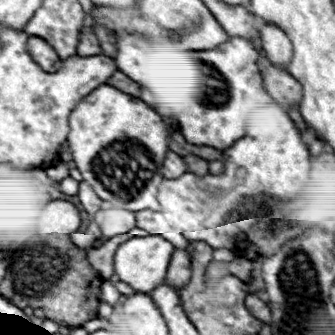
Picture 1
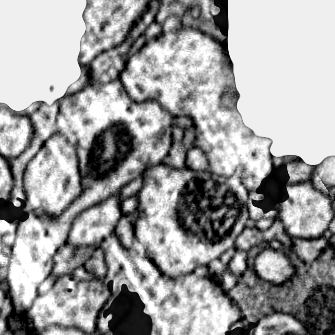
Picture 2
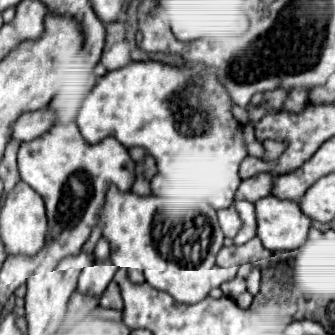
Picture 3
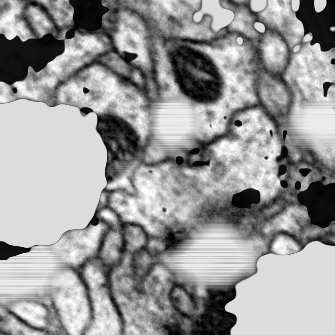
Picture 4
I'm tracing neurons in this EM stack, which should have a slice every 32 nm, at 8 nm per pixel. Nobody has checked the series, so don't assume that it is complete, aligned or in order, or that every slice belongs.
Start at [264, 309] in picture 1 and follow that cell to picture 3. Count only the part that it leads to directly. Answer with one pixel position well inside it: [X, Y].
[273, 100]

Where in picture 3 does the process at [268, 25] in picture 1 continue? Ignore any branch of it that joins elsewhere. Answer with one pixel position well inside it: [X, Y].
[31, 125]

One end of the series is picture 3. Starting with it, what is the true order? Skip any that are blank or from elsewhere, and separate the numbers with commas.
3, 2, 4, 1

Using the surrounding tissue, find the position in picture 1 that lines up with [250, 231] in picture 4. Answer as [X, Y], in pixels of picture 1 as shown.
[313, 229]

